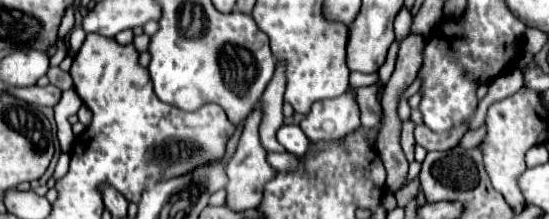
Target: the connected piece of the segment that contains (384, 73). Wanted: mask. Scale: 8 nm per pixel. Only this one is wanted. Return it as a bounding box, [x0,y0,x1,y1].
[378,41,400,100]

